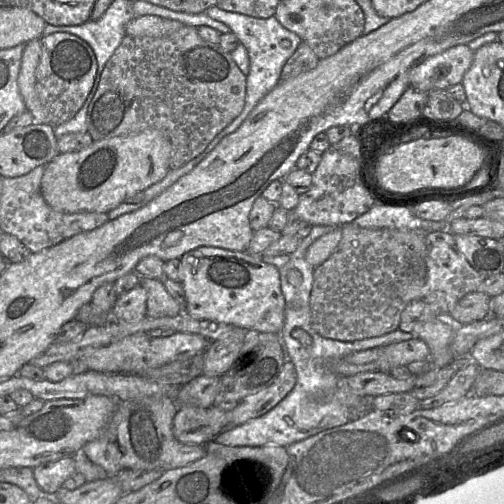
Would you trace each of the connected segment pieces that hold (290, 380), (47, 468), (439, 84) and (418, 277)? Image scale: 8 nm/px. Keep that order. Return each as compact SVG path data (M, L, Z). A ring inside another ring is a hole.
M286 358L281 372L272 385L228 407L227 426L241 425L266 414L293 390L296 381L295 365Z
M63 457L44 462L32 469L42 495L53 497L59 491L63 482L76 472L76 465L73 457Z
M465 45L453 46L430 56L409 71L409 87L430 93L461 83L473 62L474 51Z
M352 222L341 228L342 238L337 248L313 271L310 294L312 327L325 338L345 342L377 337L397 330L401 313L408 303L422 300L427 294L427 232L361 228Z

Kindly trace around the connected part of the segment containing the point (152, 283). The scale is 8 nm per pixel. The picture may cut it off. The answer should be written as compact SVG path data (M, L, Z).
M141 277L139 285L147 292L145 317L173 317L183 312L183 305L167 292L161 281Z

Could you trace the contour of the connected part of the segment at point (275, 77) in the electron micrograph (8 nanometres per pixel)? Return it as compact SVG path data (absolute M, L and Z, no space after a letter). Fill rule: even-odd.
M217 5L209 7L204 12L212 19L226 24L231 32L236 35L239 43L242 44L248 52L250 65L249 72L246 75L247 81L244 107L241 113L213 138L203 152L182 167L169 171L161 181L144 190L144 199L140 203L123 202L115 209L109 211L107 213L109 221L145 207L150 201L171 187L178 179L191 172L224 137L235 132L255 106L280 82L283 66L302 42L301 38L296 33L283 27L274 15L269 18L255 18L240 13L225 11Z

